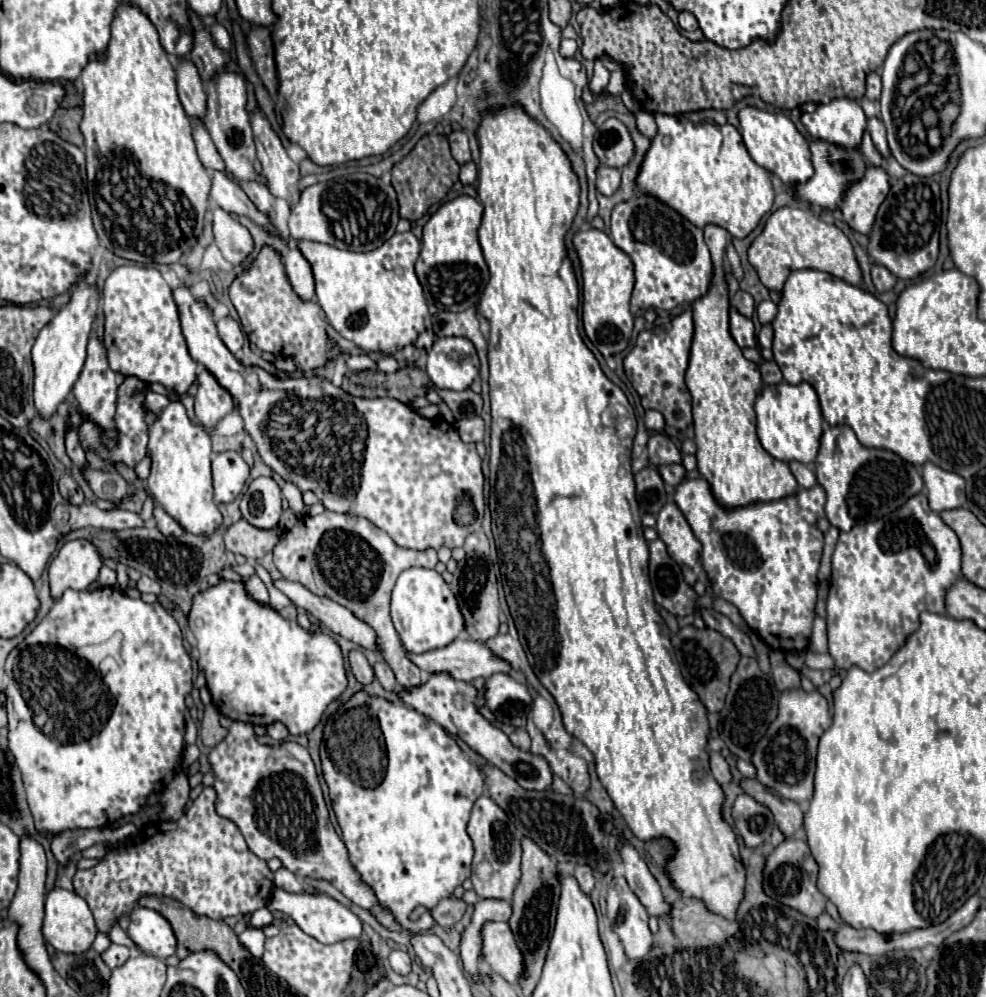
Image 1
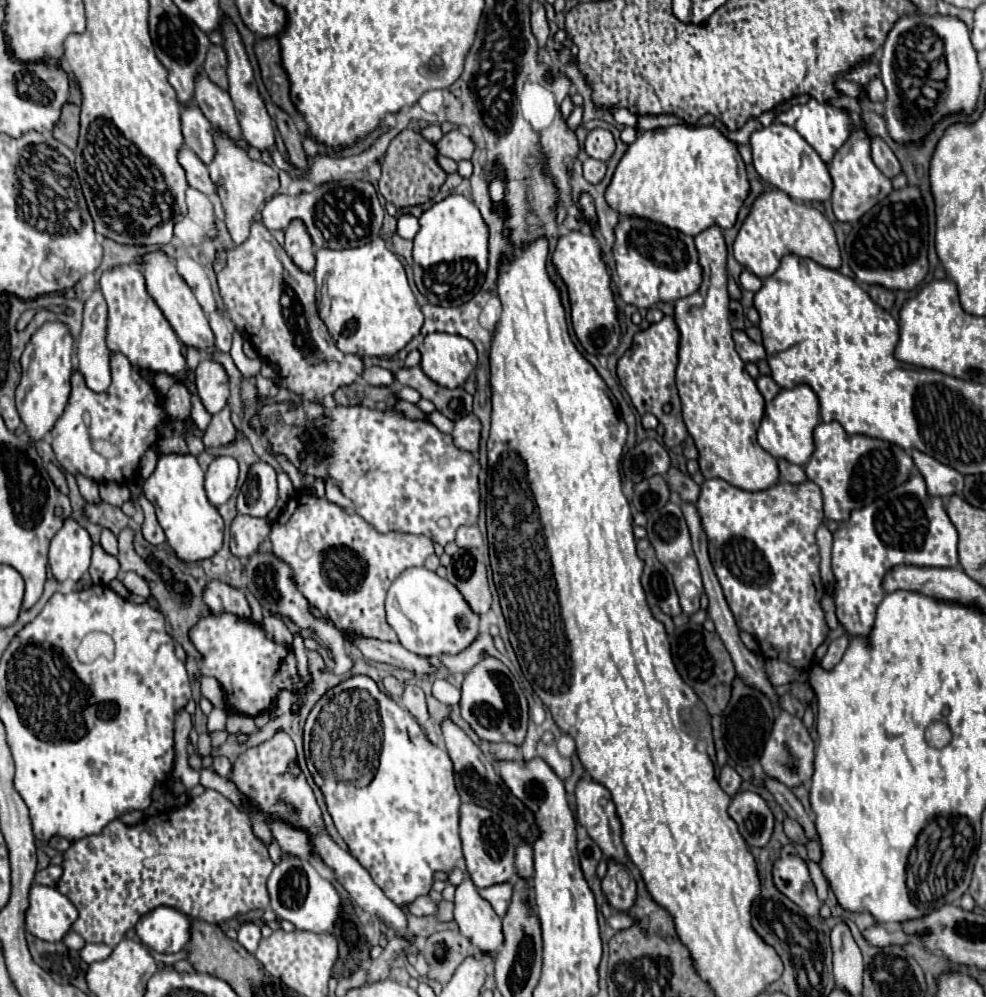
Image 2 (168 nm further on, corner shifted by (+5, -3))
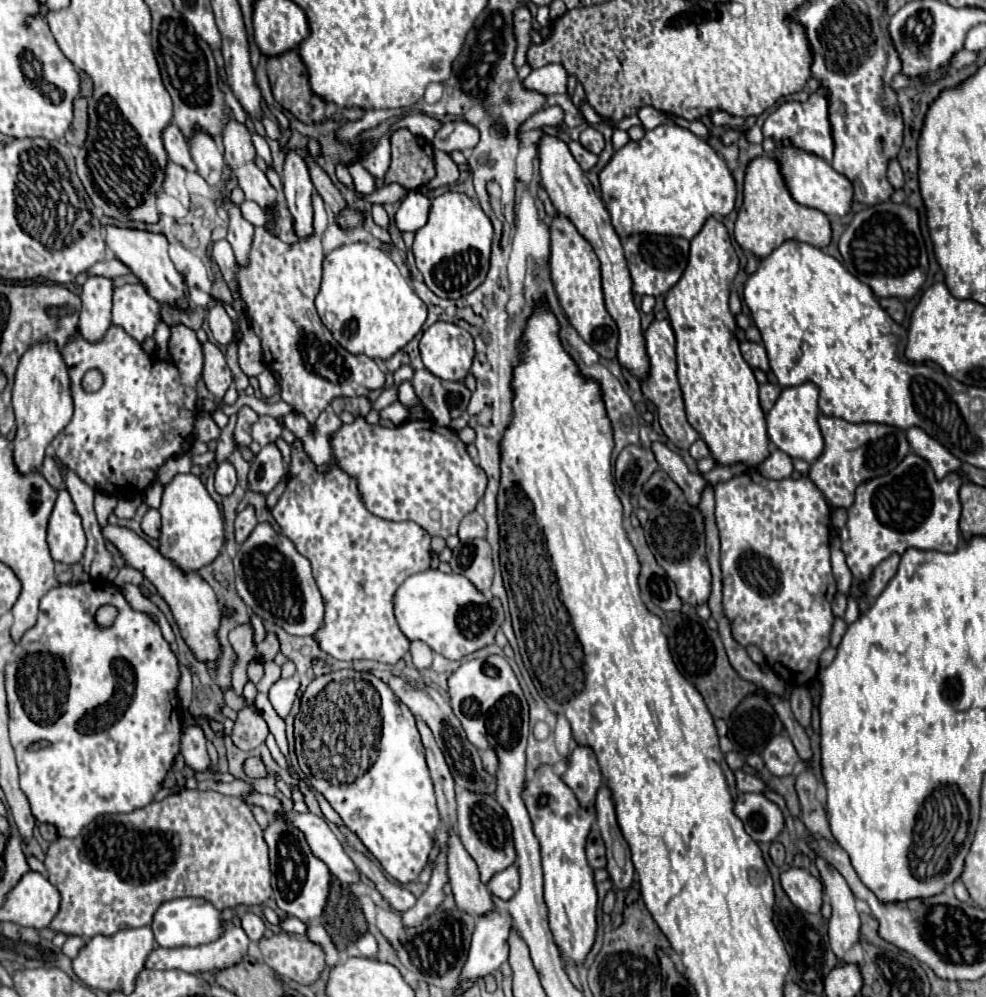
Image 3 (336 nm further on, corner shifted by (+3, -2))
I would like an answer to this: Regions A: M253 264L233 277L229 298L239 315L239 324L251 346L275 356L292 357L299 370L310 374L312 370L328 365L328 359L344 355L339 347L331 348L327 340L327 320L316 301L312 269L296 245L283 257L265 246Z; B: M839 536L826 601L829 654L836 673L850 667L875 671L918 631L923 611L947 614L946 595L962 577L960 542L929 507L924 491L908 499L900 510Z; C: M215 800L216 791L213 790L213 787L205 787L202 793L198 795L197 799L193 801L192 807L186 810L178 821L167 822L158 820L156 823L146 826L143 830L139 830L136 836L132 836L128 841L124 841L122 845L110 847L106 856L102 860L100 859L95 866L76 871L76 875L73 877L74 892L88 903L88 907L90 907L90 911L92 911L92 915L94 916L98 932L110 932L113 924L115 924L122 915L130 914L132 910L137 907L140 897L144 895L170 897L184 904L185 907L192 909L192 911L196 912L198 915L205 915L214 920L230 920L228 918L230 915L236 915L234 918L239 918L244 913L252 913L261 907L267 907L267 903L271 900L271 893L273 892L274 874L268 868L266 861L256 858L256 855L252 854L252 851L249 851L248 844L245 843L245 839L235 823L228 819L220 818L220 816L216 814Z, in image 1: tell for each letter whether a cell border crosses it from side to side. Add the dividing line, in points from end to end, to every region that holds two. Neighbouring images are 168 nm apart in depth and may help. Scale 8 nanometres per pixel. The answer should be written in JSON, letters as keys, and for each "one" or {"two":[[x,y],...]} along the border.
{"A":{"two":[[282,257],[284,274],[291,288],[304,301],[315,299]]},"B":"one","C":"one"}

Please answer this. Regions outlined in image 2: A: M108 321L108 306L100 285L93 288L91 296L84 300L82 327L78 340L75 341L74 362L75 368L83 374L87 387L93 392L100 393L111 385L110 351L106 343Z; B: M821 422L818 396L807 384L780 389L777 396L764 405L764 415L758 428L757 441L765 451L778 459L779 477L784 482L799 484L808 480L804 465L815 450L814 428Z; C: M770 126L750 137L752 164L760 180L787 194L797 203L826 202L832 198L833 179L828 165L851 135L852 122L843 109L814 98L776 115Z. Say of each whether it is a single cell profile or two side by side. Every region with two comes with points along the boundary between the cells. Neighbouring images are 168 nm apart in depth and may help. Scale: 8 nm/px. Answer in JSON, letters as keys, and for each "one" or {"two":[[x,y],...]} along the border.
{"A":"one","B":{"two":[[778,459],[783,457],[803,467]]},"C":{"two":[[773,122],[783,123],[793,128],[827,165]]}}

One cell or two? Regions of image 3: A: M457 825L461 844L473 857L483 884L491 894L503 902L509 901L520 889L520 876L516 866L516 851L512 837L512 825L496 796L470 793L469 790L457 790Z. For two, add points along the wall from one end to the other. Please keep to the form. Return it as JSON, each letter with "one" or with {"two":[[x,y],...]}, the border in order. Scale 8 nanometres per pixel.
{"A":{"two":[[515,864],[511,864],[497,872],[485,883]]}}

